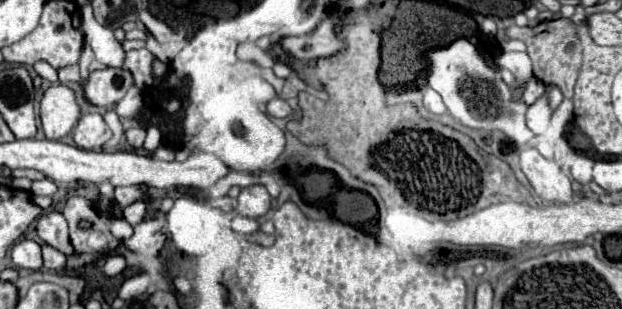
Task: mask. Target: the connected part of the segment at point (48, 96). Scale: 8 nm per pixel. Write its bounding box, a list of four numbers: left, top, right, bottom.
[41,85,79,139]

